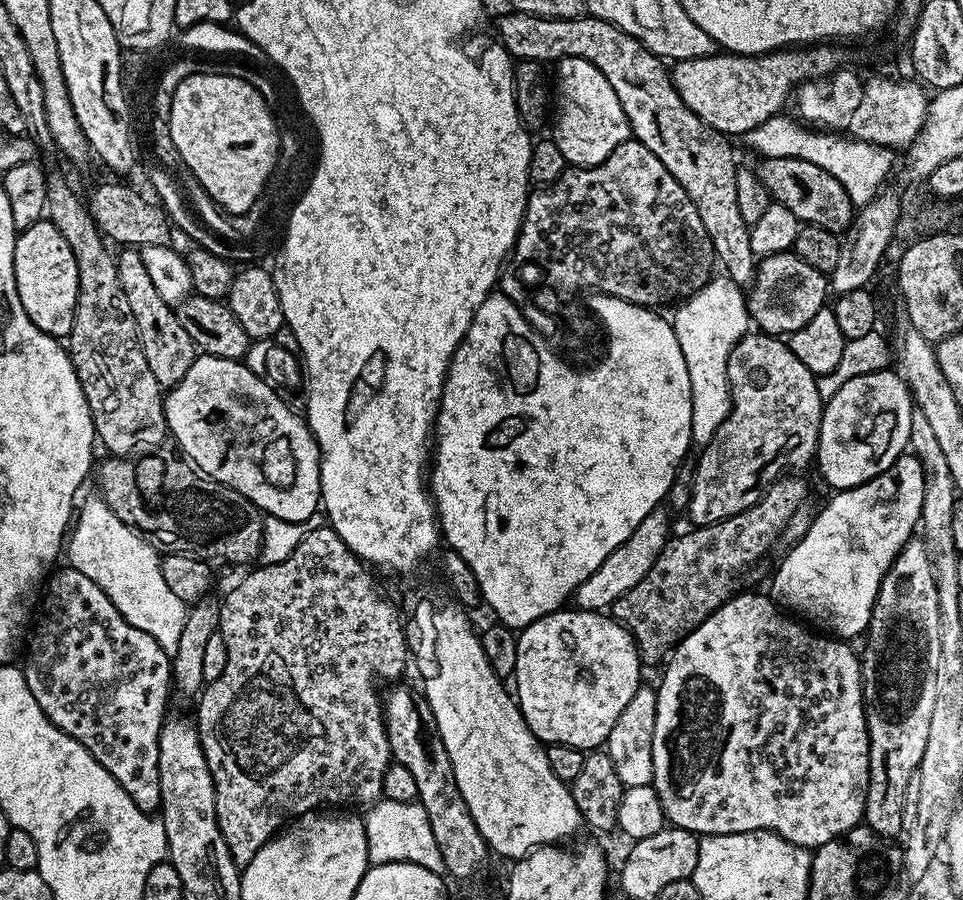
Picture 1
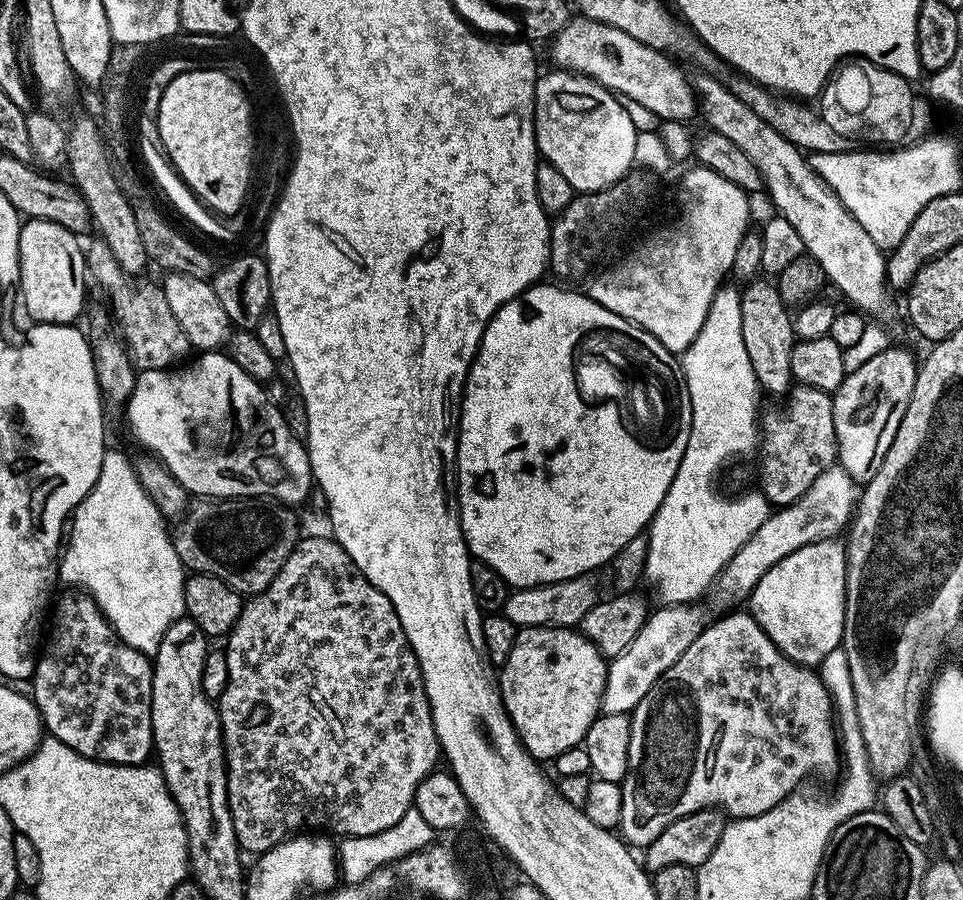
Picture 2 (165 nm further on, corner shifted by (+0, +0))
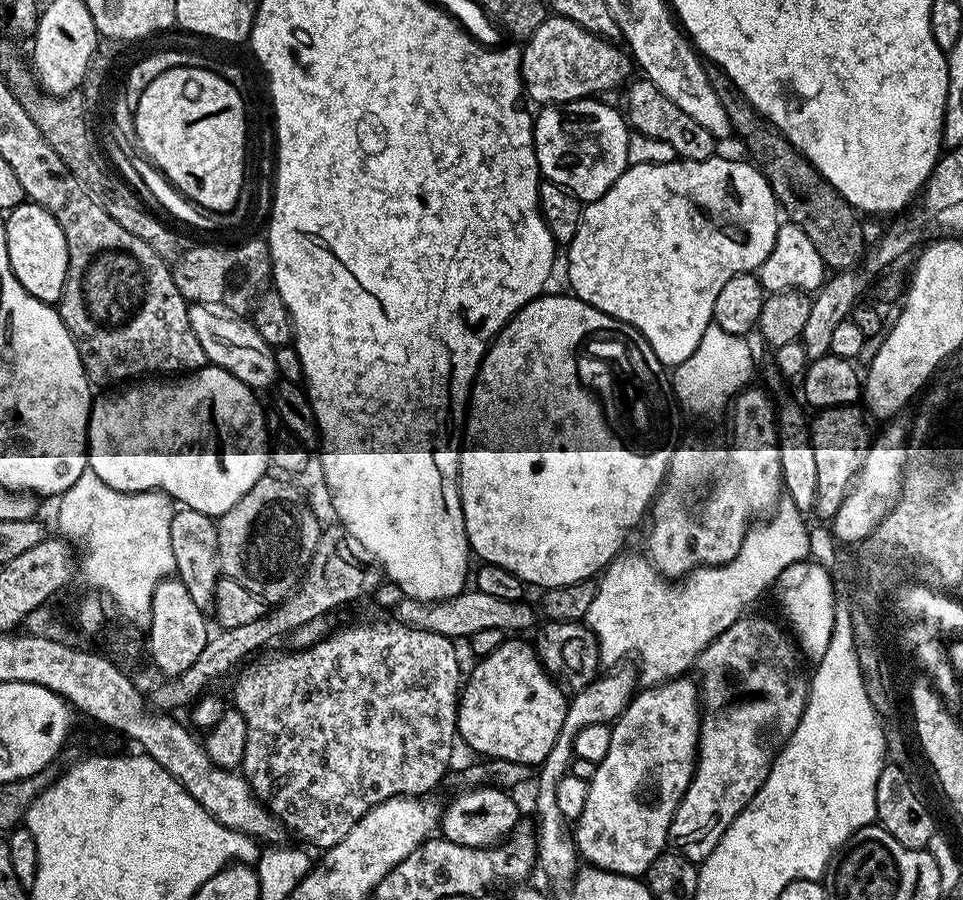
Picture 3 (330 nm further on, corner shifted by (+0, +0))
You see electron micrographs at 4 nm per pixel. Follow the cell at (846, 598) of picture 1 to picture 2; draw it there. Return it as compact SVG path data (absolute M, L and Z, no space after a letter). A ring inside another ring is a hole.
M839 539L818 541L794 550L767 570L764 577L752 589L746 600L752 616L762 630L795 664L805 664L810 669L819 666L827 654L841 647L844 639L844 587L848 573L848 553Z

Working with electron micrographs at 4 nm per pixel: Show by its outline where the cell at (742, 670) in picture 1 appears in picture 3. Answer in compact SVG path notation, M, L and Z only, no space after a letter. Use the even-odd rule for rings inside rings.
M677 678L664 684L645 687L637 691L628 708L611 725L610 750L606 758L596 765L588 781L586 806L574 824L574 837L579 859L591 867L601 868L623 876L643 877L650 862L668 844L670 822L678 810L680 800L696 771L696 758L700 743L702 701L695 679Z

